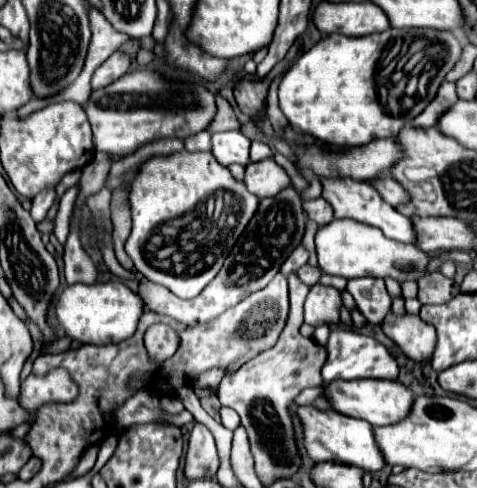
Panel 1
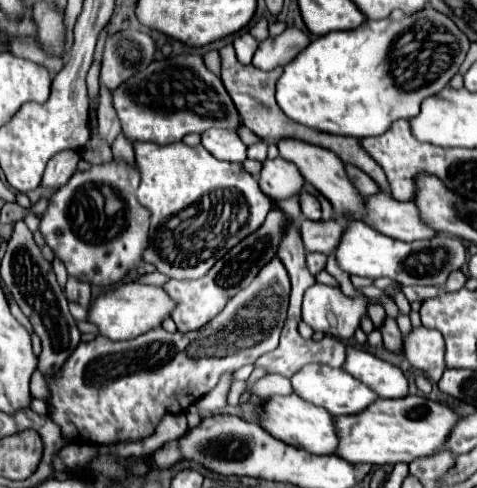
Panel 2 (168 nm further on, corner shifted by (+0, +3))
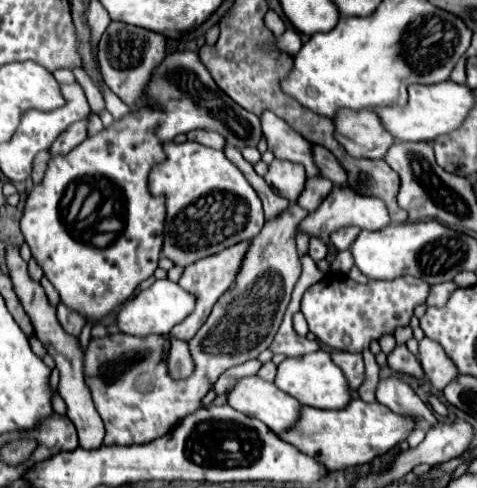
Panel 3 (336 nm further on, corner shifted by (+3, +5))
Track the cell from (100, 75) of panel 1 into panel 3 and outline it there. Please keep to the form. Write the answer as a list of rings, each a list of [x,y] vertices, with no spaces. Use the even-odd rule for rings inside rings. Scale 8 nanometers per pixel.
[[[112,21],[102,35],[98,49],[100,49],[98,51],[100,71],[102,71],[106,85],[128,107],[134,107],[134,103],[146,93],[146,85],[150,81],[152,71],[166,57],[166,39],[160,33],[154,33],[154,31],[148,31],[148,29],[142,29],[142,27],[134,27],[134,25],[128,25],[128,23]]]

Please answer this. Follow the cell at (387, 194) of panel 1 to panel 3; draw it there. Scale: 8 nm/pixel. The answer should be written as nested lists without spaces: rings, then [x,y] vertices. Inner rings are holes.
[[[312,145],[312,157],[314,157],[314,163],[316,163],[318,171],[324,177],[328,177],[334,185],[346,185],[346,175],[342,171],[340,163],[336,163],[336,157],[326,147]]]

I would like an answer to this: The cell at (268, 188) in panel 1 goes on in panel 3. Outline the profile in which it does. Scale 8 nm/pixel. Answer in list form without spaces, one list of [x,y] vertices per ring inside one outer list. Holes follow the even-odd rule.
[[[274,159],[264,179],[276,189],[278,195],[286,197],[290,203],[296,203],[306,185],[306,171],[304,165]]]

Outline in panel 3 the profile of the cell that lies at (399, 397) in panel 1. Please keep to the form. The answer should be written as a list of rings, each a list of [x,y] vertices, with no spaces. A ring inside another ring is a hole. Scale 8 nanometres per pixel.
[[[318,349],[314,353],[302,357],[288,357],[278,365],[278,373],[274,385],[284,393],[298,399],[302,405],[318,407],[318,409],[342,409],[350,401],[348,381],[340,367],[334,365],[330,353],[326,349]]]

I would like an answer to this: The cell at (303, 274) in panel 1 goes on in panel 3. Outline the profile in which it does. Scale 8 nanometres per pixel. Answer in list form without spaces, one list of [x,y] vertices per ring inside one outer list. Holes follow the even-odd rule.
[[[310,239],[310,251],[308,251],[308,255],[310,255],[314,261],[324,259],[326,253],[328,253],[328,247],[326,247],[324,241],[320,241],[320,239]]]

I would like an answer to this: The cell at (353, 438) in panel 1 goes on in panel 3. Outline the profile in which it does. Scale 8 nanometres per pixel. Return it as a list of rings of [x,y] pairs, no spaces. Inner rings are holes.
[[[240,377],[226,393],[228,405],[236,411],[256,417],[266,423],[274,433],[282,433],[298,419],[300,403],[288,397],[260,377]]]

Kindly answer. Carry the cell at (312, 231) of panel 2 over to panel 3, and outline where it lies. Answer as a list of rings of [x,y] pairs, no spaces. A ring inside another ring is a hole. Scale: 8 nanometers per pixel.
[[[346,227],[346,229],[338,229],[336,233],[332,233],[332,243],[336,245],[336,249],[350,249],[350,245],[352,245],[352,241],[356,241],[356,237],[358,237],[358,233],[360,233],[362,229],[356,229],[356,227]]]

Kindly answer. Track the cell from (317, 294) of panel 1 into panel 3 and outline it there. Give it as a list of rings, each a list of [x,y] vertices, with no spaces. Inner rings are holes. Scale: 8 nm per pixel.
[[[404,275],[392,281],[368,281],[356,283],[346,279],[324,279],[314,283],[302,297],[302,313],[310,331],[328,349],[362,353],[372,341],[384,335],[394,335],[396,327],[410,323],[414,307],[422,305],[430,293],[430,285],[412,275]]]

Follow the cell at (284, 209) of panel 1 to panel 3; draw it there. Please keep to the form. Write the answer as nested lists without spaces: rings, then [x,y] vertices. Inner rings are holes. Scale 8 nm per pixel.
[[[238,243],[238,245],[228,247],[228,249],[224,249],[224,251],[216,253],[216,255],[212,255],[212,257],[206,257],[206,259],[202,259],[202,261],[196,261],[196,263],[192,263],[192,265],[188,265],[188,267],[184,269],[184,275],[182,275],[182,279],[180,279],[178,283],[180,283],[186,291],[194,293],[194,295],[198,297],[198,301],[196,301],[196,309],[192,311],[192,315],[188,315],[182,323],[178,323],[178,325],[174,327],[174,329],[170,331],[170,337],[182,339],[182,341],[190,341],[190,339],[196,335],[196,331],[198,331],[198,329],[204,325],[204,321],[208,319],[208,315],[210,315],[210,311],[212,311],[212,305],[214,305],[214,303],[218,301],[218,297],[232,285],[232,281],[234,281],[238,269],[240,269],[240,261],[244,259],[246,247],[248,247],[248,243]]]

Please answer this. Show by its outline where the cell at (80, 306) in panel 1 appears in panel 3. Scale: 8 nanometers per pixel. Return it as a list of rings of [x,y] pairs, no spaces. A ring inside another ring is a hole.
[[[164,279],[164,281],[156,281],[146,291],[136,293],[136,297],[128,299],[120,307],[116,323],[128,335],[140,335],[140,337],[148,335],[148,333],[168,335],[174,325],[184,321],[184,317],[188,317],[194,311],[194,305],[196,305],[196,297],[192,293],[186,293],[178,283]]]

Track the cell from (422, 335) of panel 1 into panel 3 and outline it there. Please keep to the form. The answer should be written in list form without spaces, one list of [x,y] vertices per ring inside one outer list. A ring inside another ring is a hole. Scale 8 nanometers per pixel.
[[[422,339],[420,341],[420,363],[422,369],[426,373],[426,377],[430,379],[430,383],[442,391],[448,383],[452,383],[460,373],[456,369],[456,365],[450,361],[450,357],[444,353],[444,349],[432,341],[432,339]]]

